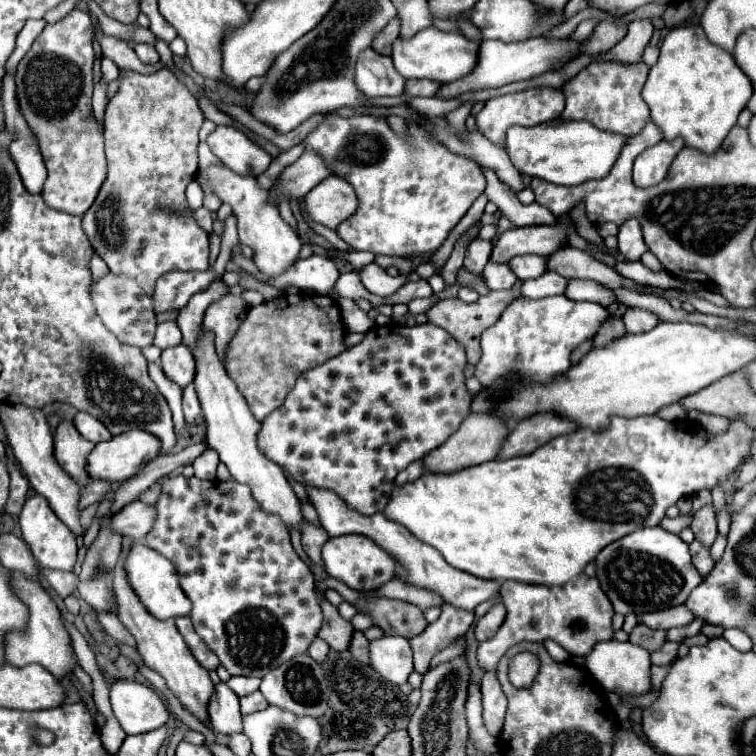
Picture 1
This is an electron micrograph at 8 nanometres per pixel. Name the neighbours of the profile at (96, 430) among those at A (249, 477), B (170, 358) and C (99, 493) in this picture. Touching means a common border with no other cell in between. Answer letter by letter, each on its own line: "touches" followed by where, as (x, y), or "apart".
A: apart
B: apart
C: apart

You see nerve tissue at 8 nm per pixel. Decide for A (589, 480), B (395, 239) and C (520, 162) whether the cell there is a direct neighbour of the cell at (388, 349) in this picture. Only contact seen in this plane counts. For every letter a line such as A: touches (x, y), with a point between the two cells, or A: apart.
A: touches (388, 498)
B: apart
C: apart

